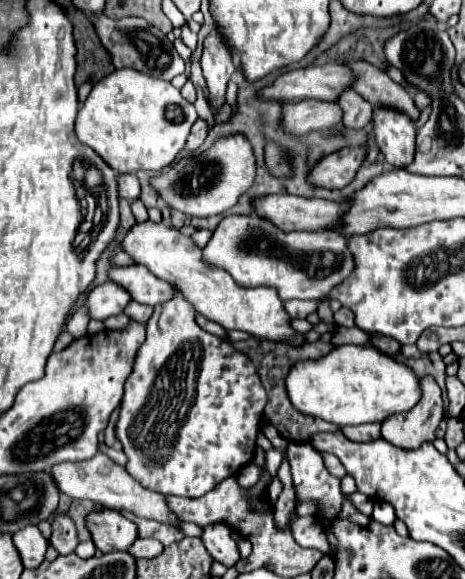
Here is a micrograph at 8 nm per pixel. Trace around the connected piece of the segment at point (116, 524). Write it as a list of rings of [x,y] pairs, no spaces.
[[[100,510],[86,516],[86,526],[100,552],[128,550],[138,538],[138,528],[134,522],[126,520],[118,510]]]

